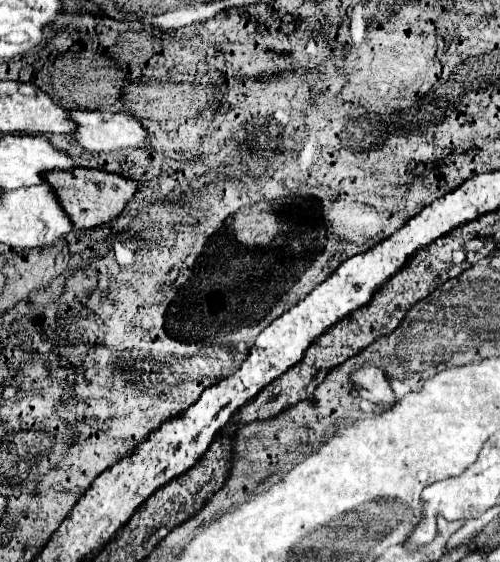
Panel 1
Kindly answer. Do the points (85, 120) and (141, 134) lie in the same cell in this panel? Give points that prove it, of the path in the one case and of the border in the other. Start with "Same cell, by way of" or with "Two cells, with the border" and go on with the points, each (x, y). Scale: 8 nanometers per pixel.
Same cell, by way of (113, 131)

